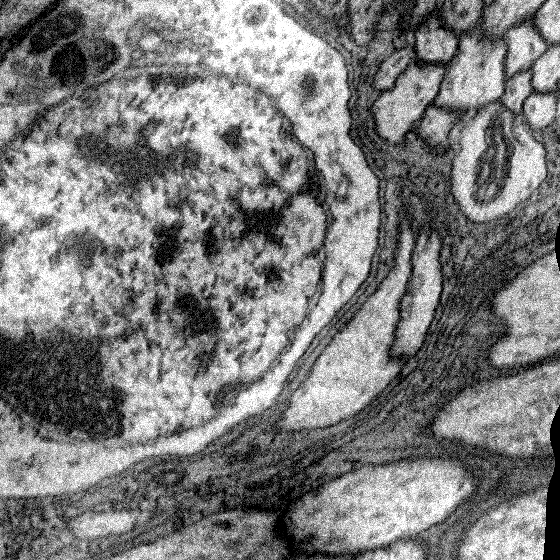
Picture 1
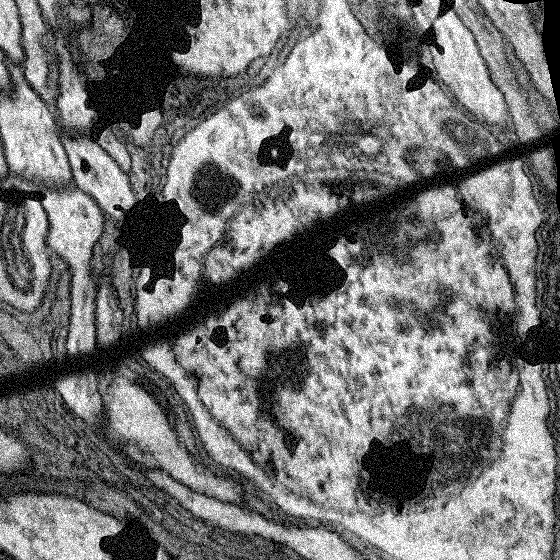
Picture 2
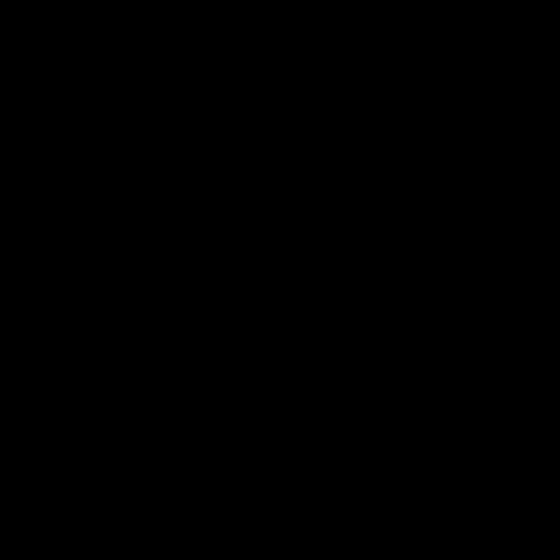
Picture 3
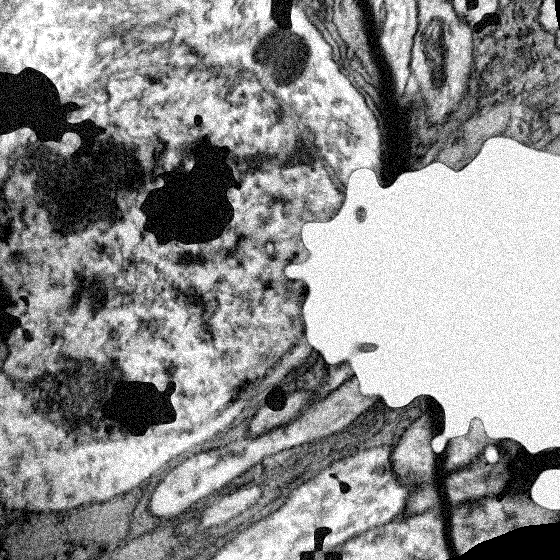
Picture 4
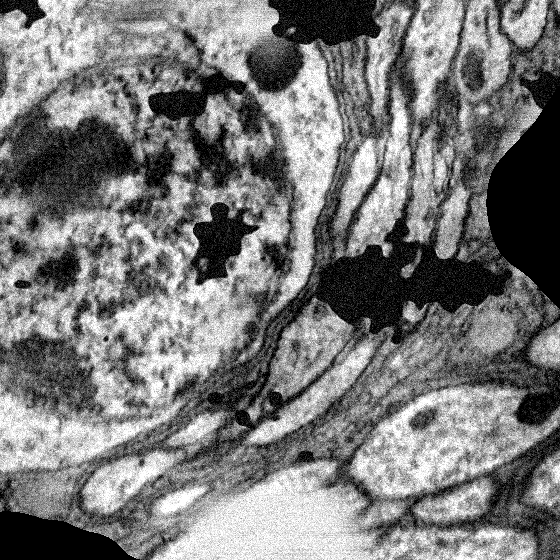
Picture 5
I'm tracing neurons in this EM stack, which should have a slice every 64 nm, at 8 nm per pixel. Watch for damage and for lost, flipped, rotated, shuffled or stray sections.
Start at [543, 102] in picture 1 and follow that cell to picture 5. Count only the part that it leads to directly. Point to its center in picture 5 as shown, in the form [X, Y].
[524, 17]

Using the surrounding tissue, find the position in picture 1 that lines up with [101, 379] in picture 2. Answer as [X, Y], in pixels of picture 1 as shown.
[379, 337]

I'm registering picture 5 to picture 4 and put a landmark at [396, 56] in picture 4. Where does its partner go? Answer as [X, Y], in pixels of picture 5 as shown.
[433, 77]

